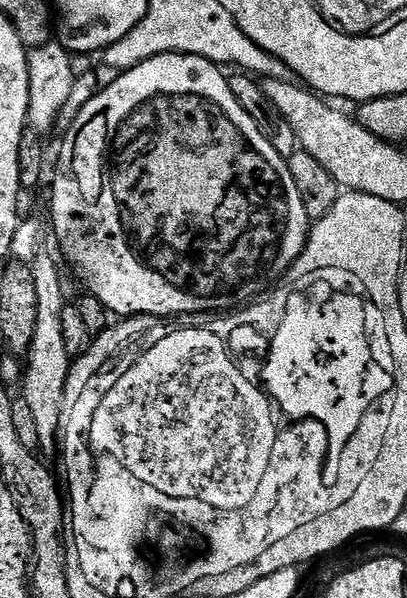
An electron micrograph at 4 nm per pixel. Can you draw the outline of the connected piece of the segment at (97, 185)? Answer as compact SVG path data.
M167 53L166 55L158 55L149 61L144 61L133 69L125 69L121 72L119 79L114 83L110 83L110 87L100 89L92 96L90 103L86 103L81 107L80 114L72 120L71 125L67 126L65 133L68 134L64 137L64 146L60 149L60 162L56 165L56 178L52 181L52 225L50 221L50 229L51 232L52 229L56 232L56 241L60 244L61 250L59 249L59 252L62 254L62 257L62 252L64 252L65 258L63 257L63 260L65 262L68 260L72 264L73 271L80 276L81 283L88 288L85 290L91 296L102 299L102 303L108 308L109 314L115 315L120 319L137 317L138 315L150 315L161 319L167 319L167 317L176 319L179 318L181 313L209 313L212 315L216 313L215 309L232 311L256 299L259 293L266 292L268 288L269 292L283 278L295 261L299 261L304 257L304 244L308 241L310 222L306 215L306 207L302 207L302 195L298 195L298 187L294 183L294 175L290 175L288 170L288 162L285 157L278 155L278 151L274 151L274 147L270 147L266 135L262 135L262 131L258 131L258 123L254 123L254 119L250 119L250 115L246 115L242 103L238 103L234 91L230 91L225 70L213 63L213 61L207 61L201 57L186 55L185 53Z

